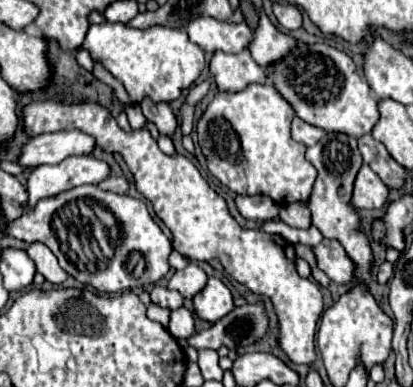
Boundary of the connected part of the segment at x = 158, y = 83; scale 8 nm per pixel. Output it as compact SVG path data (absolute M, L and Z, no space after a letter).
M101 23L91 25L83 47L89 49L91 57L101 61L105 69L123 83L131 103L139 103L145 97L151 101L171 103L187 91L195 79L201 75L205 67L203 49L191 43L183 29L169 29L169 27L149 27L145 31L125 27L123 23Z

